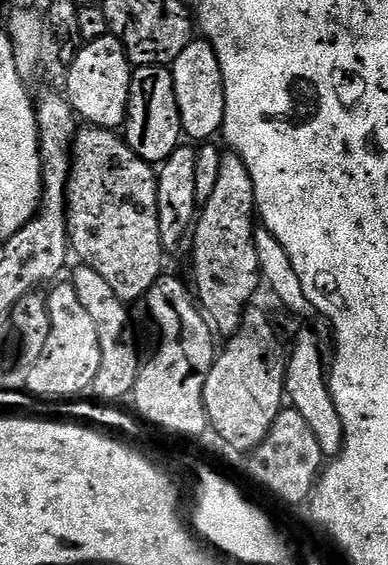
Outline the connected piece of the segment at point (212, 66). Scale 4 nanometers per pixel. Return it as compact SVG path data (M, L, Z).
M203 37L193 38L191 43L178 53L178 57L170 65L174 93L178 101L180 114L180 130L185 136L199 141L208 141L221 134L226 113L226 97L224 96L224 78L218 65L218 57L214 49Z

